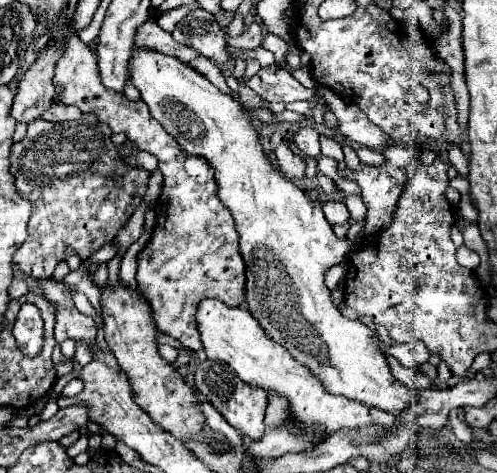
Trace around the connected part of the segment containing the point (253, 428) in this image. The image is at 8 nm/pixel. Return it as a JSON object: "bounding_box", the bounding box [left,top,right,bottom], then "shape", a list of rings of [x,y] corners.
{"bounding_box":[194,360,266,440],"shape":[[[204,360],[198,364],[196,372],[194,372],[194,382],[196,388],[200,390],[200,394],[204,396],[204,400],[208,400],[210,404],[214,404],[214,408],[228,420],[230,426],[234,426],[242,436],[248,436],[252,440],[262,438],[264,434],[264,412],[266,412],[266,392],[258,386],[240,382],[236,372],[230,370],[230,366],[226,362],[218,362],[218,360]]]}

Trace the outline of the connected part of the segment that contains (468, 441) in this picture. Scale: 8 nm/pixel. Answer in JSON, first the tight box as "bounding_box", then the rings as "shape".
{"bounding_box":[449,409,477,445],"shape":[[[452,409],[449,416],[449,424],[453,429],[454,435],[463,445],[474,445],[477,441],[474,438],[472,429],[458,418],[459,409]]]}

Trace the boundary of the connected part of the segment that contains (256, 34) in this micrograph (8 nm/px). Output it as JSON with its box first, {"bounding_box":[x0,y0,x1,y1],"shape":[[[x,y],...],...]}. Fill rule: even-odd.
{"bounding_box":[226,22,262,50],"shape":[[[258,22],[246,24],[246,30],[240,36],[228,36],[226,34],[226,42],[232,48],[242,48],[242,50],[254,50],[262,44],[262,32],[258,30]]]}

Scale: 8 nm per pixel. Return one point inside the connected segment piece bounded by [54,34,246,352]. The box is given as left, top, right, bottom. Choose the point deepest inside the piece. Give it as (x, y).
(193, 253)

